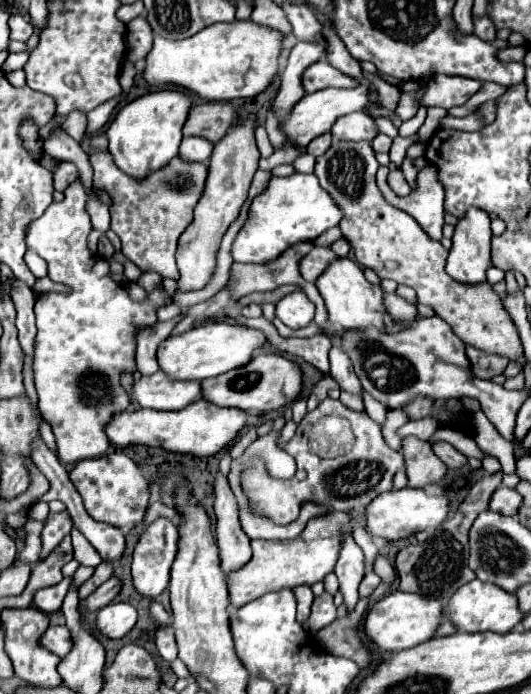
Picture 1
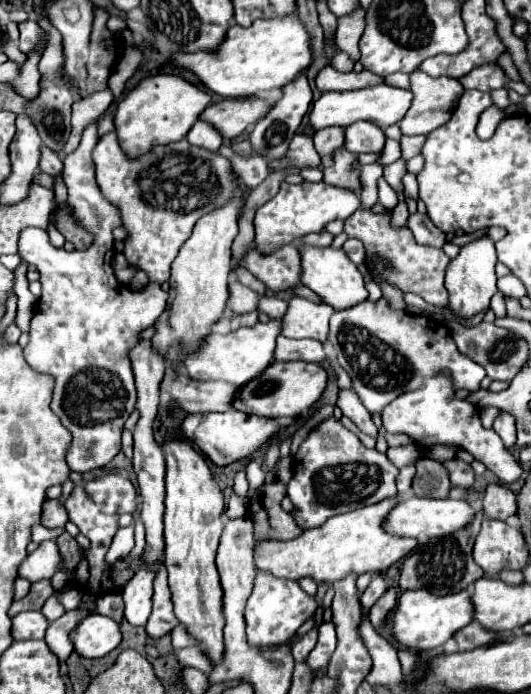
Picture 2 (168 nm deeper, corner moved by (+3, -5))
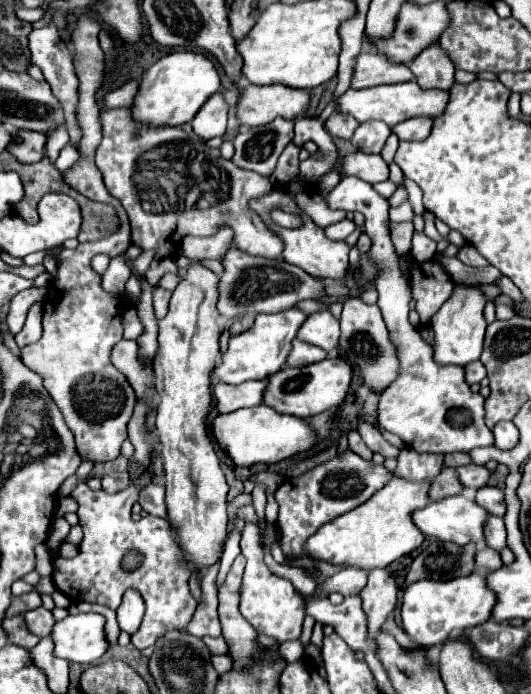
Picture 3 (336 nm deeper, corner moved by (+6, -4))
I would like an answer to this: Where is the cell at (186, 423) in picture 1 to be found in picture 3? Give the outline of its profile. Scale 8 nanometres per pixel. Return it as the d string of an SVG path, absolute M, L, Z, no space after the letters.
M265 404L215 416L211 422L211 432L219 448L225 450L225 454L229 454L235 466L253 466L259 462L273 464L297 452L305 452L315 444L315 434L303 418L277 414Z

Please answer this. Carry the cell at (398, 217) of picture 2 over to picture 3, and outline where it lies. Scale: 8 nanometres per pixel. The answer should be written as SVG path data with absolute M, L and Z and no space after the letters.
M391 224L391 242L397 250L399 256L403 256L411 248L411 234L413 234L413 224Z

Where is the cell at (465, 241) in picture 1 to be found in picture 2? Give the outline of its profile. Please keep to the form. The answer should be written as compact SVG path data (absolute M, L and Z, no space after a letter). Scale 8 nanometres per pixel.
M486 235L474 239L472 243L468 243L460 249L458 257L452 259L448 269L446 269L446 289L450 293L448 311L452 315L456 315L460 319L472 319L474 315L478 315L478 313L482 313L484 309L490 307L490 299L498 291L496 289L494 265L496 265L494 243Z

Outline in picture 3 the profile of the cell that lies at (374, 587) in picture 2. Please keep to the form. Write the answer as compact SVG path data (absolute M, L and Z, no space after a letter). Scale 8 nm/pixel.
M381 568L369 572L367 586L361 590L361 600L369 620L369 632L375 638L379 634L381 624L387 620L387 616L397 604L397 584L393 576Z

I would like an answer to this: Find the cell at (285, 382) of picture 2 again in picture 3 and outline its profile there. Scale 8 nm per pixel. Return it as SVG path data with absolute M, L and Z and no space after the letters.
M335 356L325 358L303 368L281 368L267 378L267 392L263 392L263 404L279 414L291 414L299 418L311 418L331 406L339 406L351 384L351 366Z

